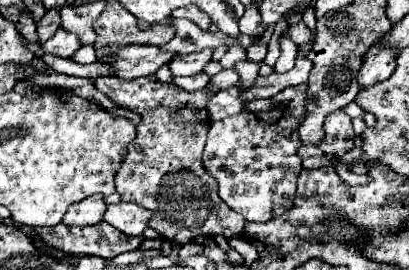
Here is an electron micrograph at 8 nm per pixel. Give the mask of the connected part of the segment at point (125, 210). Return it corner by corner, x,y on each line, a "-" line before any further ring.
119,202
119,204
107,206
103,220
109,222
111,226
115,226
117,230
121,230
123,234
141,236
143,230
149,226
151,212
147,212
147,210
143,210
141,206
135,206
135,204

